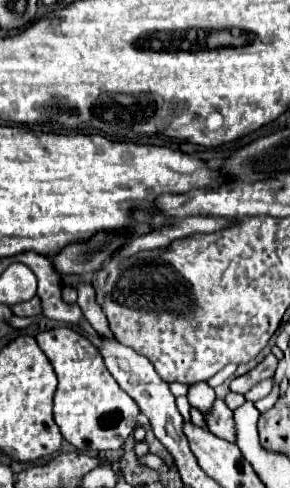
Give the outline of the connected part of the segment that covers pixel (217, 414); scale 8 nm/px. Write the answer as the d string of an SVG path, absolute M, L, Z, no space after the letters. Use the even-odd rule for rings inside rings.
M216 398L214 406L204 414L204 418L208 420L208 428L212 434L234 442L234 414L222 398Z

